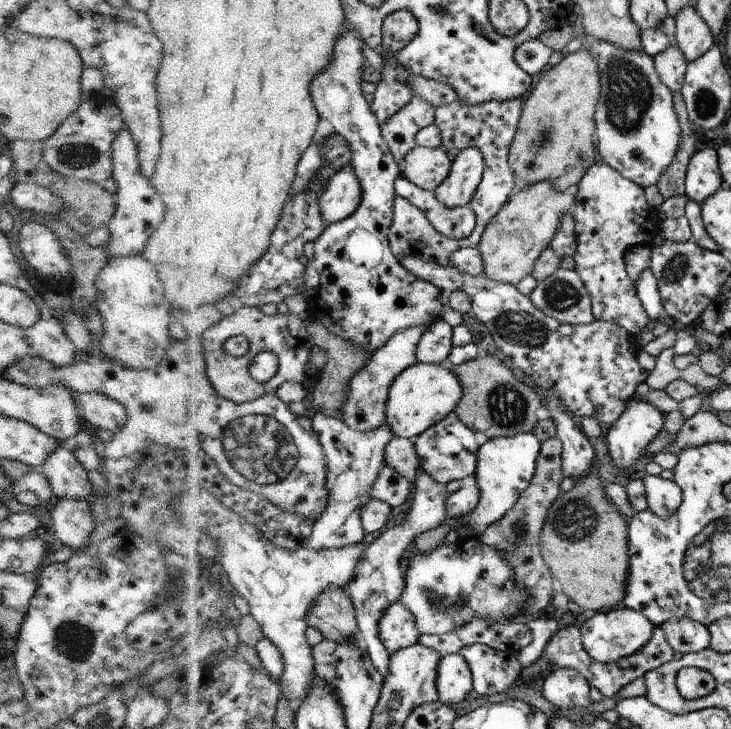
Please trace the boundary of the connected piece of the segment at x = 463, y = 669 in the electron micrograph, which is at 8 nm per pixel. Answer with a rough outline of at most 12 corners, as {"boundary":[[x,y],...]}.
{"boundary":[[459,653],[439,664],[439,702],[465,700],[474,688]]}

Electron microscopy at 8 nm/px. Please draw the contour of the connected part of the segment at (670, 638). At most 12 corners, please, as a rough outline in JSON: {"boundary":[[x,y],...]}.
{"boundary":[[683,617],[659,626],[676,653],[711,647],[706,625]]}

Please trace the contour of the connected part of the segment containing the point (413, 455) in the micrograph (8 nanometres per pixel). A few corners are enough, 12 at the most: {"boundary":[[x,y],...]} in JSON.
{"boundary":[[396,436],[387,465],[416,484],[422,472],[416,439]]}

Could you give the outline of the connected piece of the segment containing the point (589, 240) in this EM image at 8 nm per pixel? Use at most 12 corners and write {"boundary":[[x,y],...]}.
{"boundary":[[598,161],[575,188],[575,272],[596,321],[651,325],[624,254],[661,233],[642,187]]}

